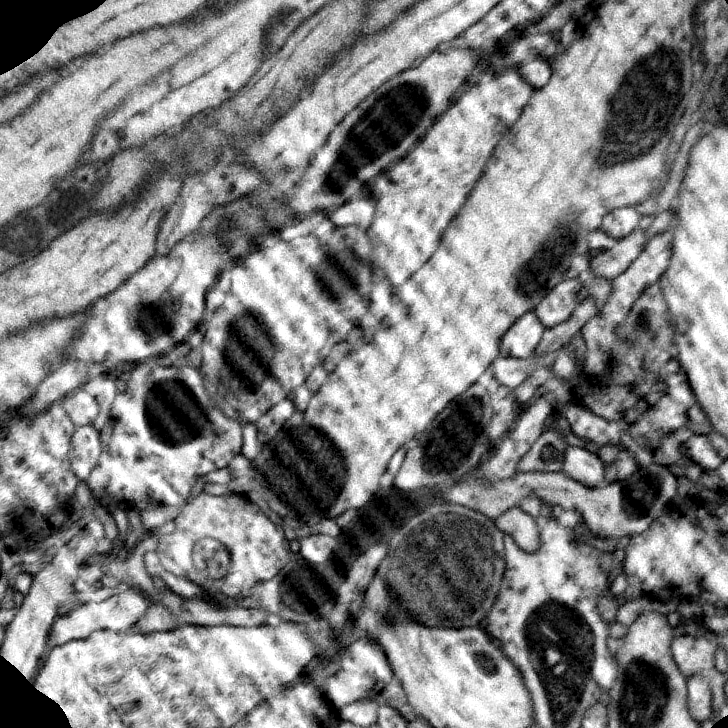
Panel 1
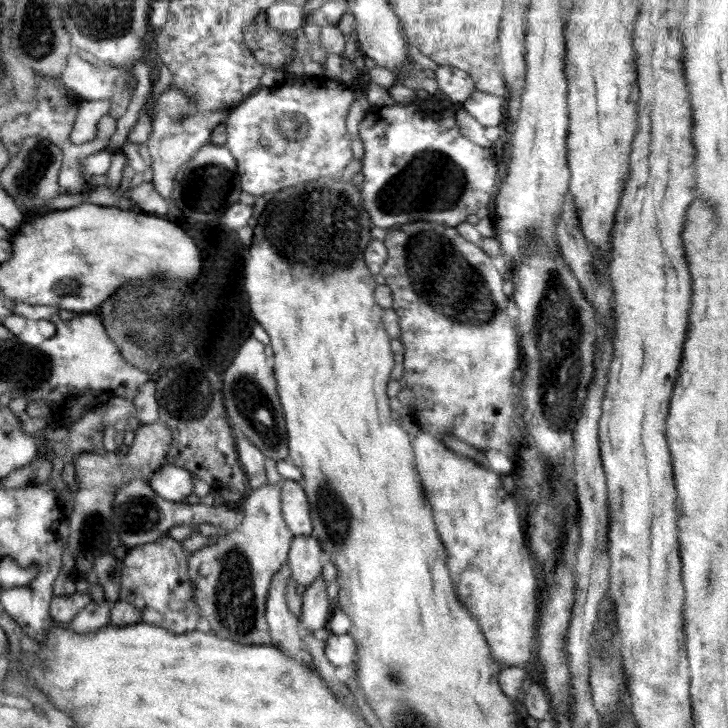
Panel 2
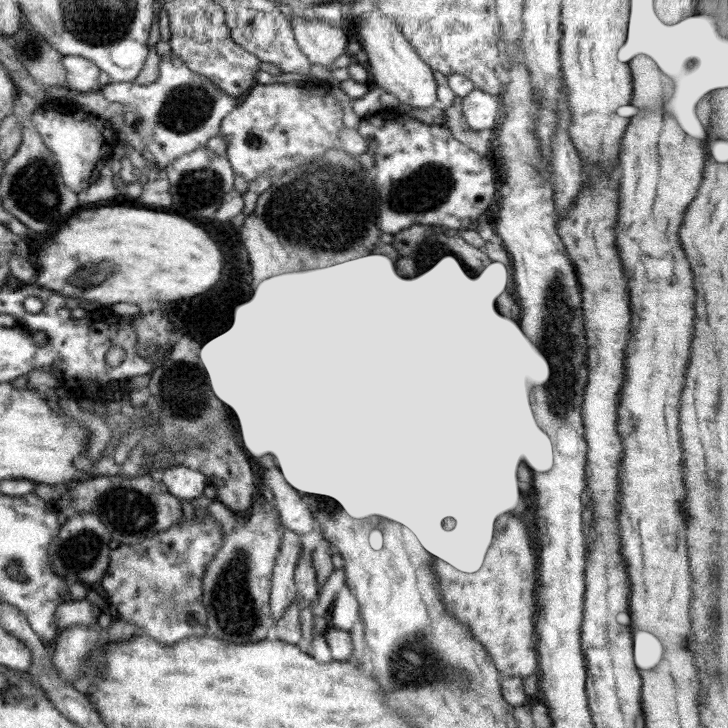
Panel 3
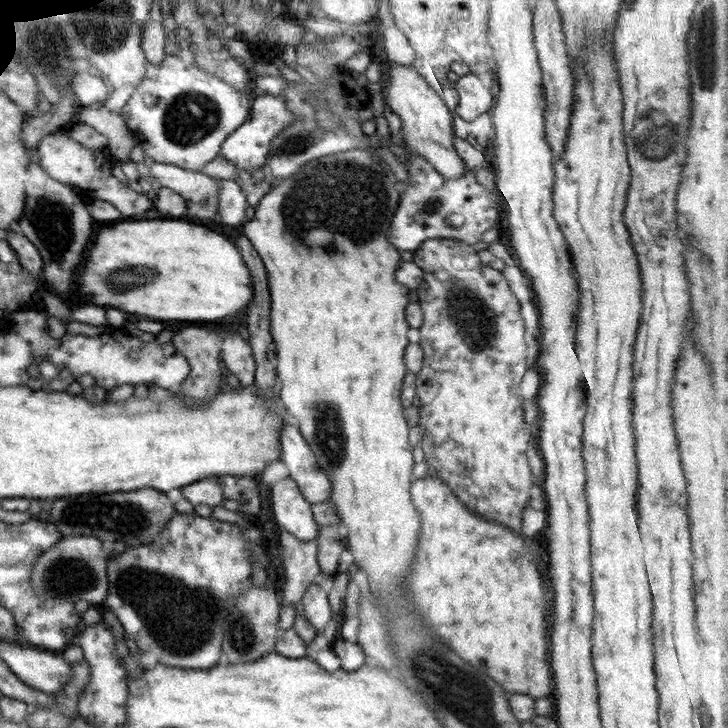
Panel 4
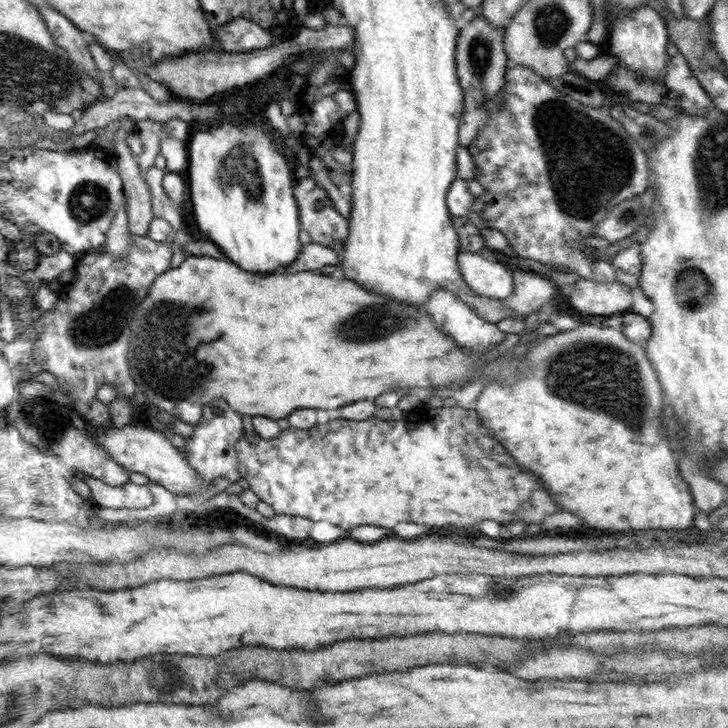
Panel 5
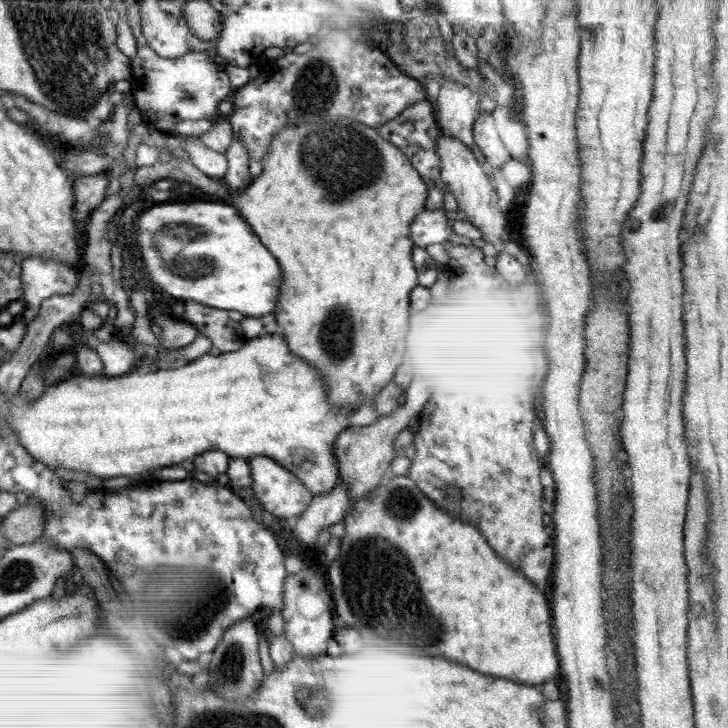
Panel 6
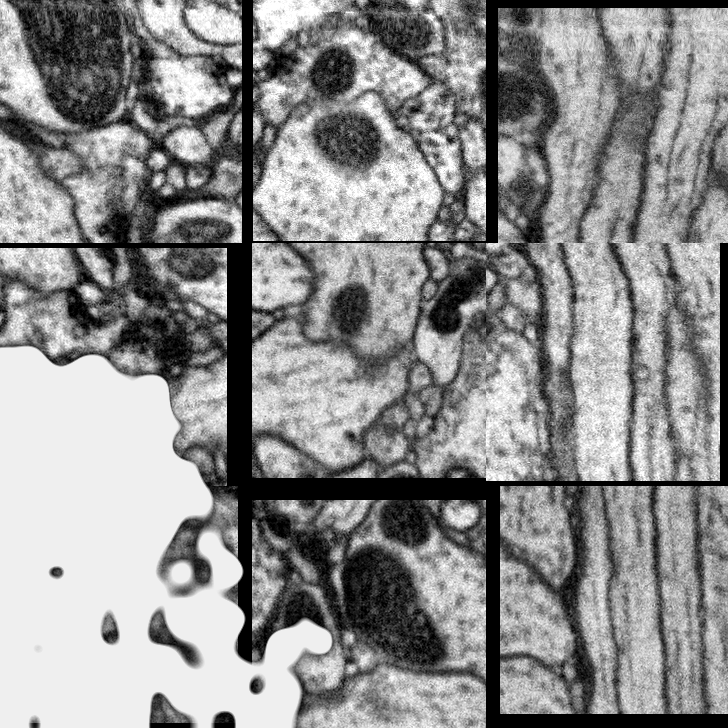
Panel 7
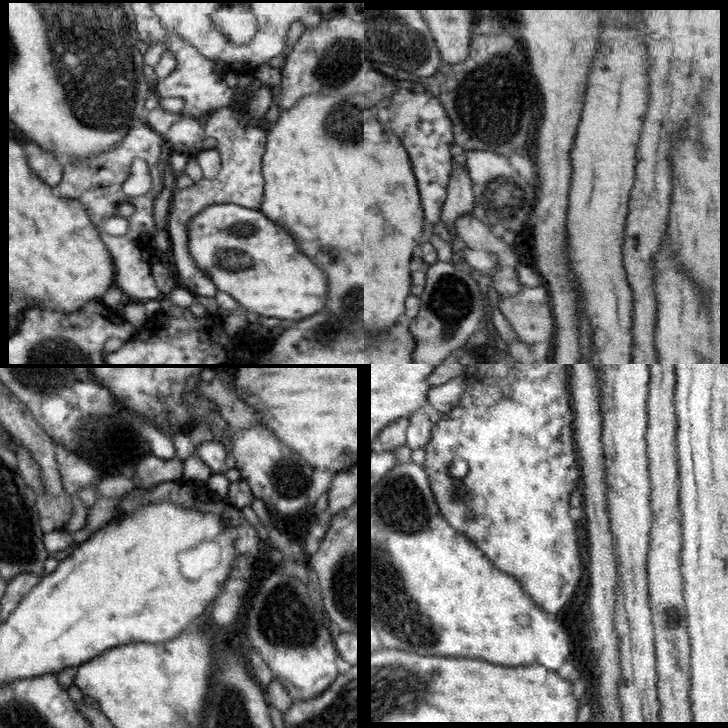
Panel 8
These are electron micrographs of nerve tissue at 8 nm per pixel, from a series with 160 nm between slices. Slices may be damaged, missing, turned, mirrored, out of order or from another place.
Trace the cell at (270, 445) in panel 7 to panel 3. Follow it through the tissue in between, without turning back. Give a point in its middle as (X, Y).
(296, 517)

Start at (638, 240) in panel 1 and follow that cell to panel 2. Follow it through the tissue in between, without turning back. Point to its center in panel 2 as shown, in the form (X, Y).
(316, 608)

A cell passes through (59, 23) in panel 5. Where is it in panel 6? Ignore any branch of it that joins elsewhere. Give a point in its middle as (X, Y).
(77, 132)

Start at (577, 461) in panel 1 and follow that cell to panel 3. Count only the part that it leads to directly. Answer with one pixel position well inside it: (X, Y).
(186, 484)

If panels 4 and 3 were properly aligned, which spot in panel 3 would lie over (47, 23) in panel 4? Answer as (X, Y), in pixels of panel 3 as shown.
(41, 9)

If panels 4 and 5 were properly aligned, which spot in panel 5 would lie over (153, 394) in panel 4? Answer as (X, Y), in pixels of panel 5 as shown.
(364, 146)

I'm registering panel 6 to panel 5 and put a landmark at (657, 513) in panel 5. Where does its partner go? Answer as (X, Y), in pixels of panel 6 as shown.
(532, 647)

